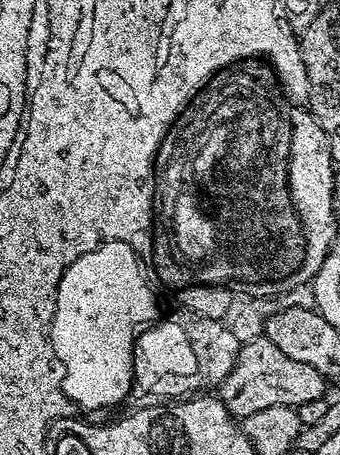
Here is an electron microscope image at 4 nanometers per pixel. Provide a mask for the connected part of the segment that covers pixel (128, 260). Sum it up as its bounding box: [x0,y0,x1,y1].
[49,239,157,408]

